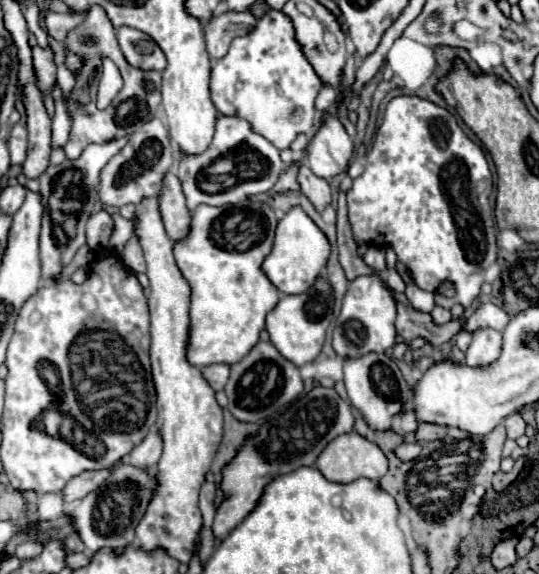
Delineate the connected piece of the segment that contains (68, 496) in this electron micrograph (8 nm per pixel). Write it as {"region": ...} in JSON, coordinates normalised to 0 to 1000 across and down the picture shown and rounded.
{"region":[[[158,821],[143,831],[135,831],[121,852],[117,852],[117,873],[121,876],[132,876],[139,869],[154,869],[161,859],[176,855],[199,831],[202,831],[206,821]]]}

